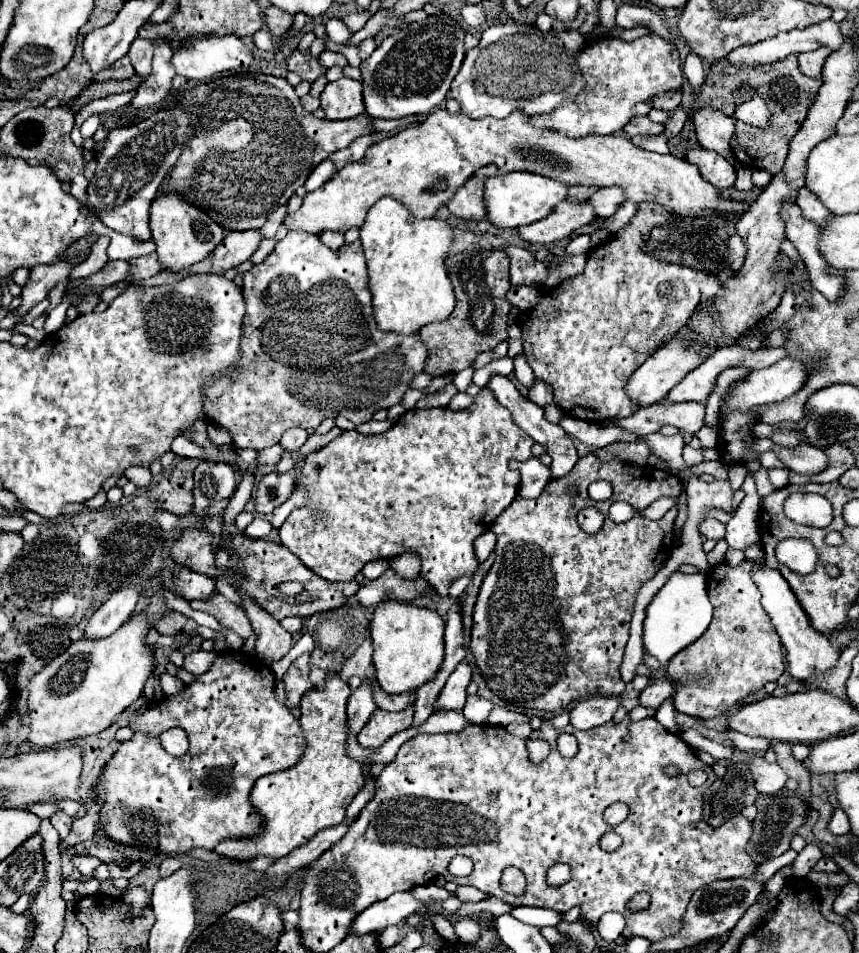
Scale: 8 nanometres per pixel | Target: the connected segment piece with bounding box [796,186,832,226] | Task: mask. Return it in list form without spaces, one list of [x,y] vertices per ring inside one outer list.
[[[806,186],[800,188],[798,198],[796,198],[796,204],[802,208],[804,218],[816,222],[818,226],[826,226],[828,218],[832,216],[832,212],[820,202],[820,198],[816,198],[816,194],[812,194]]]

